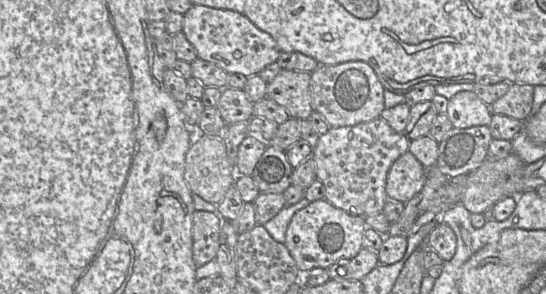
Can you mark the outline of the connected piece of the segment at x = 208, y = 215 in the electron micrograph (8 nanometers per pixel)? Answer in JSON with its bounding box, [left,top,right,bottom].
[192,211,221,267]

